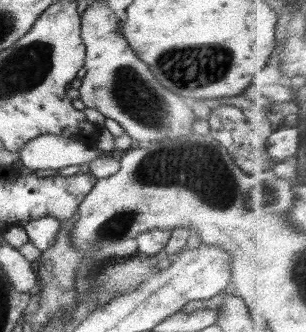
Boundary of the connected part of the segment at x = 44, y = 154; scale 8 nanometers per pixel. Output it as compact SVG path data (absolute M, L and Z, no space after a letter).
M44 134L29 140L26 146L20 150L20 160L26 168L32 170L46 170L51 168L52 170L59 170L68 166L78 166L85 162L97 159L102 153L112 154L112 151L105 152L95 146L88 146L83 142L72 140L71 138L64 138L62 136L56 136L54 134Z

